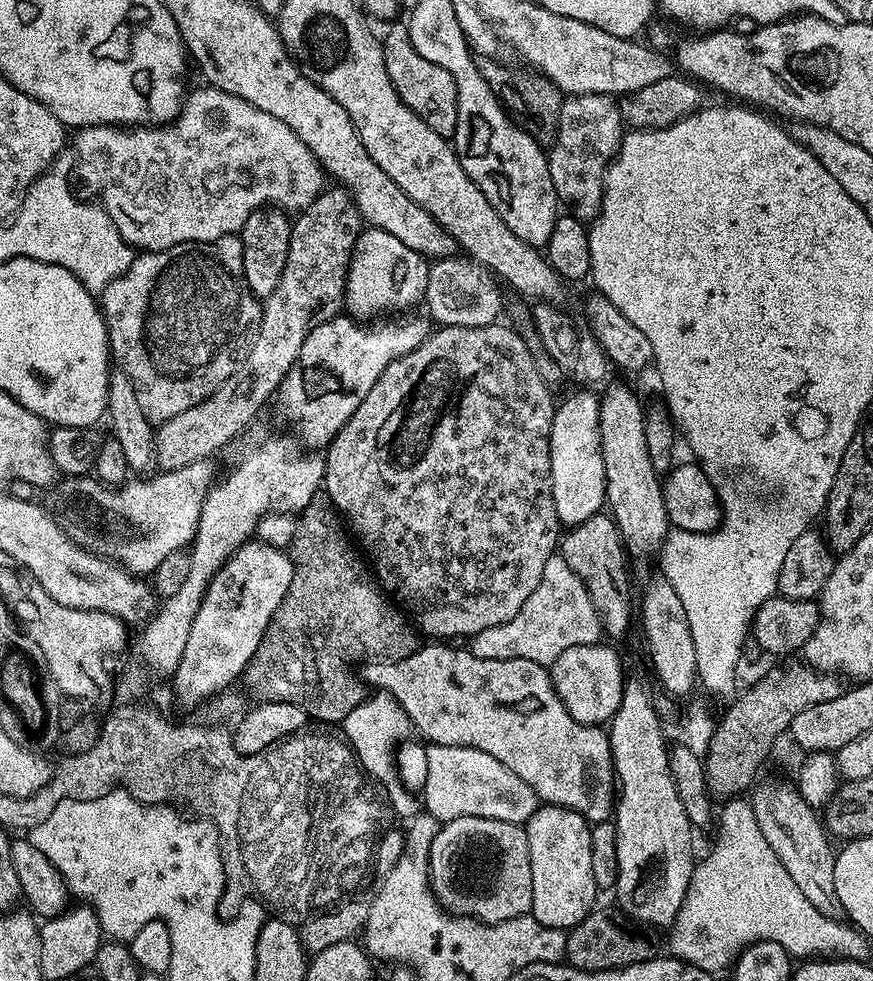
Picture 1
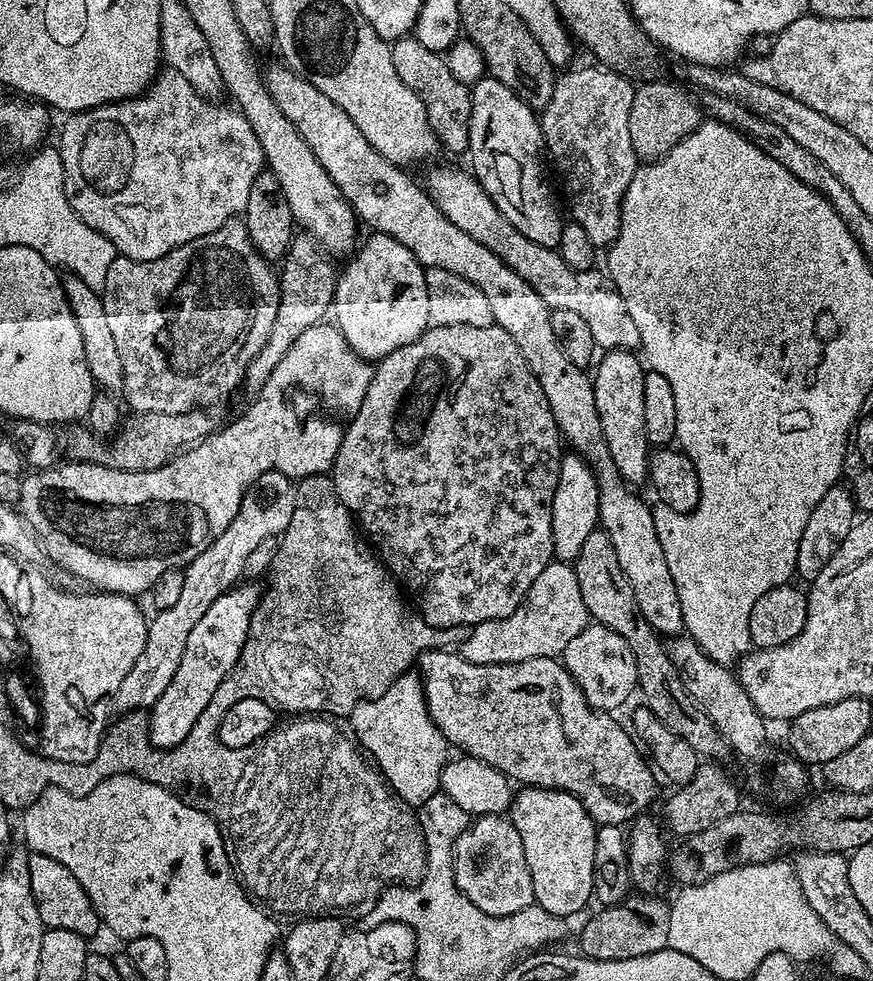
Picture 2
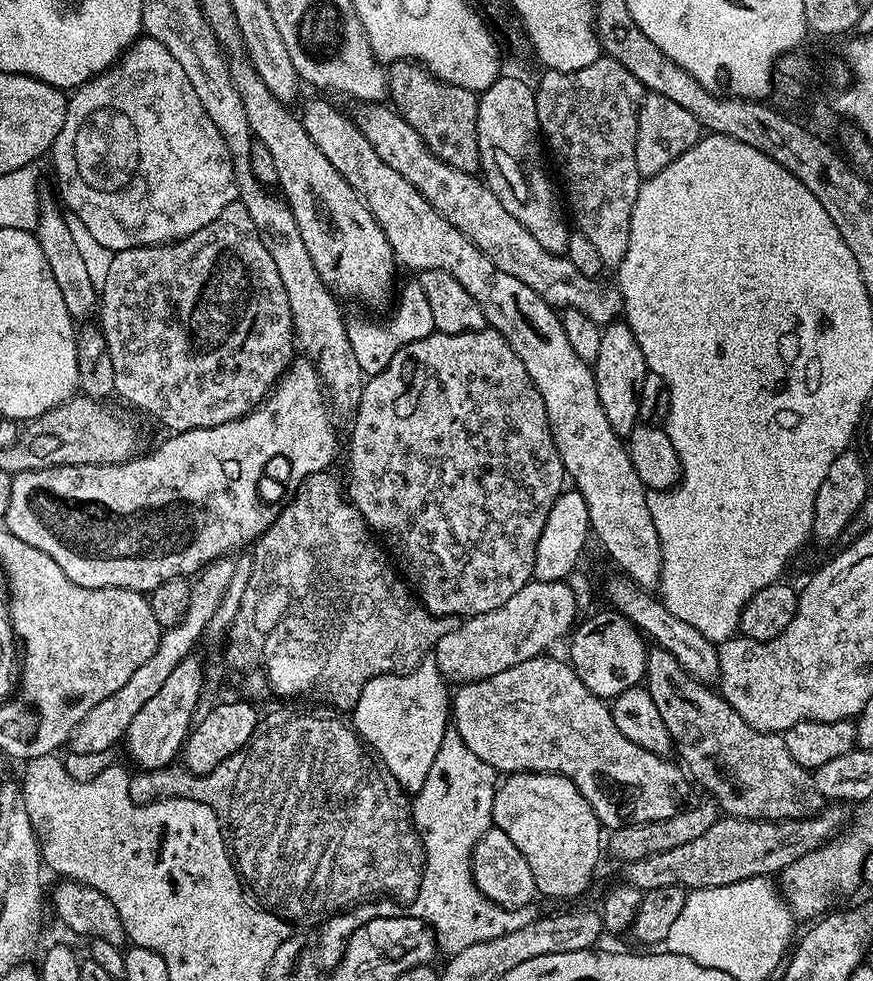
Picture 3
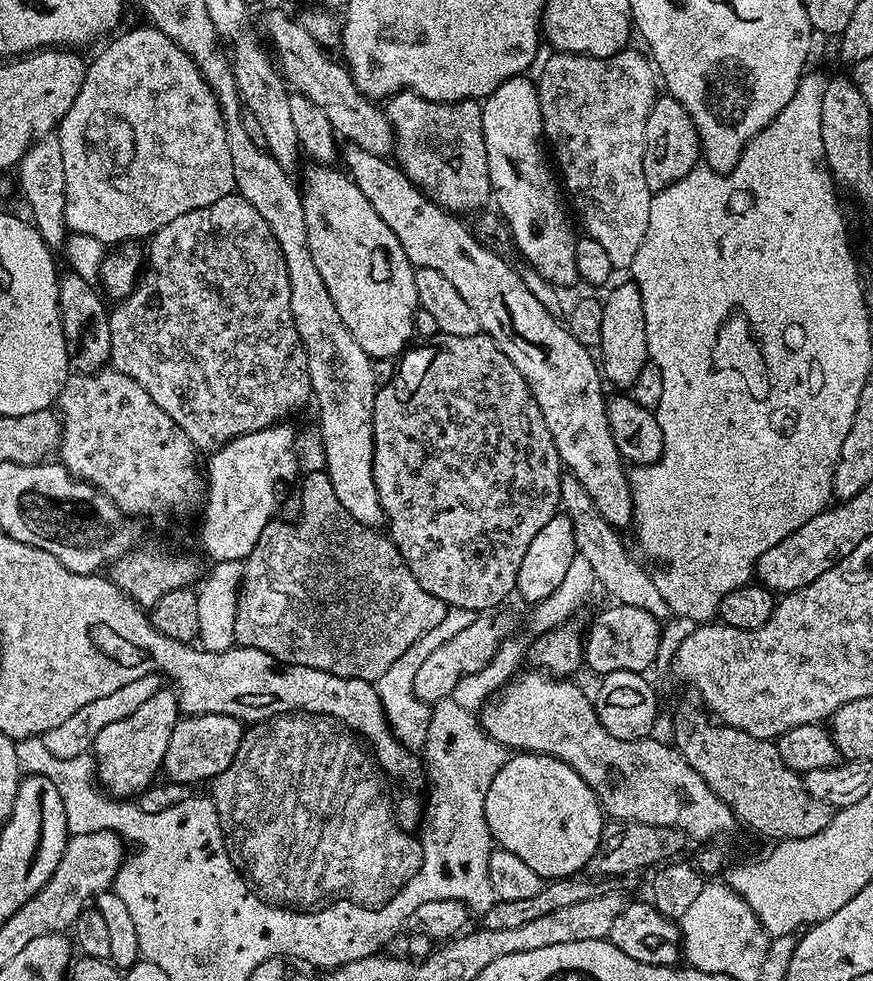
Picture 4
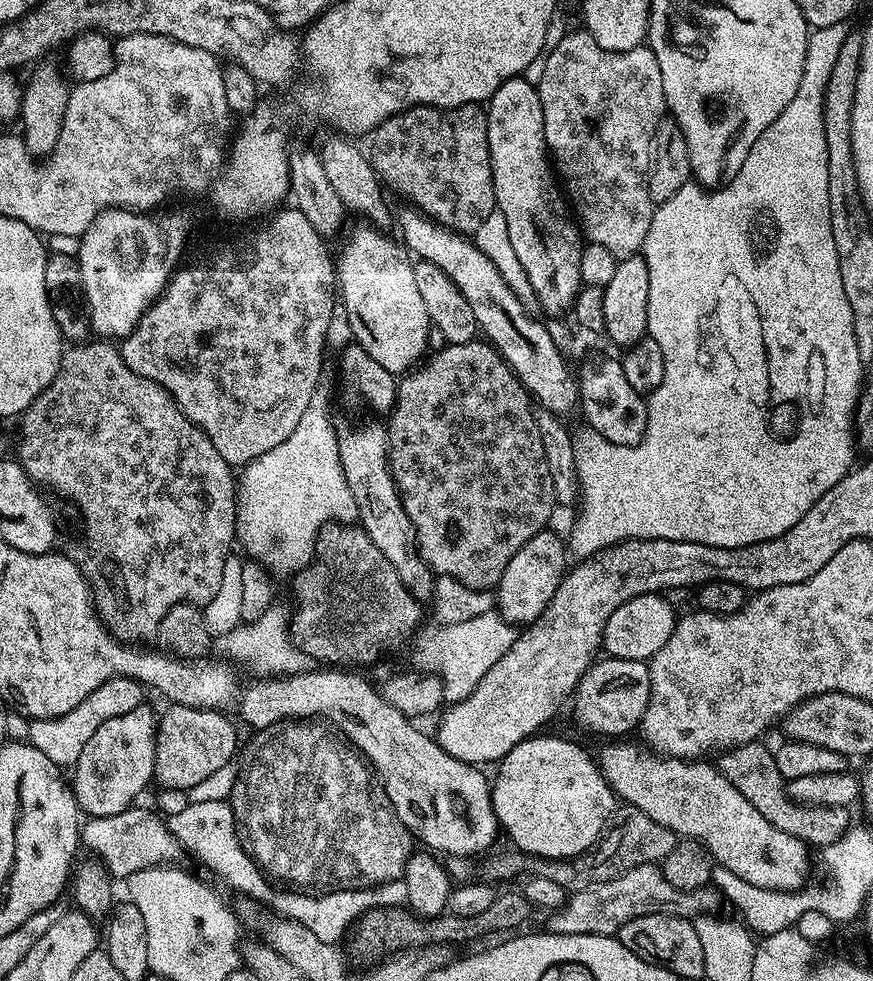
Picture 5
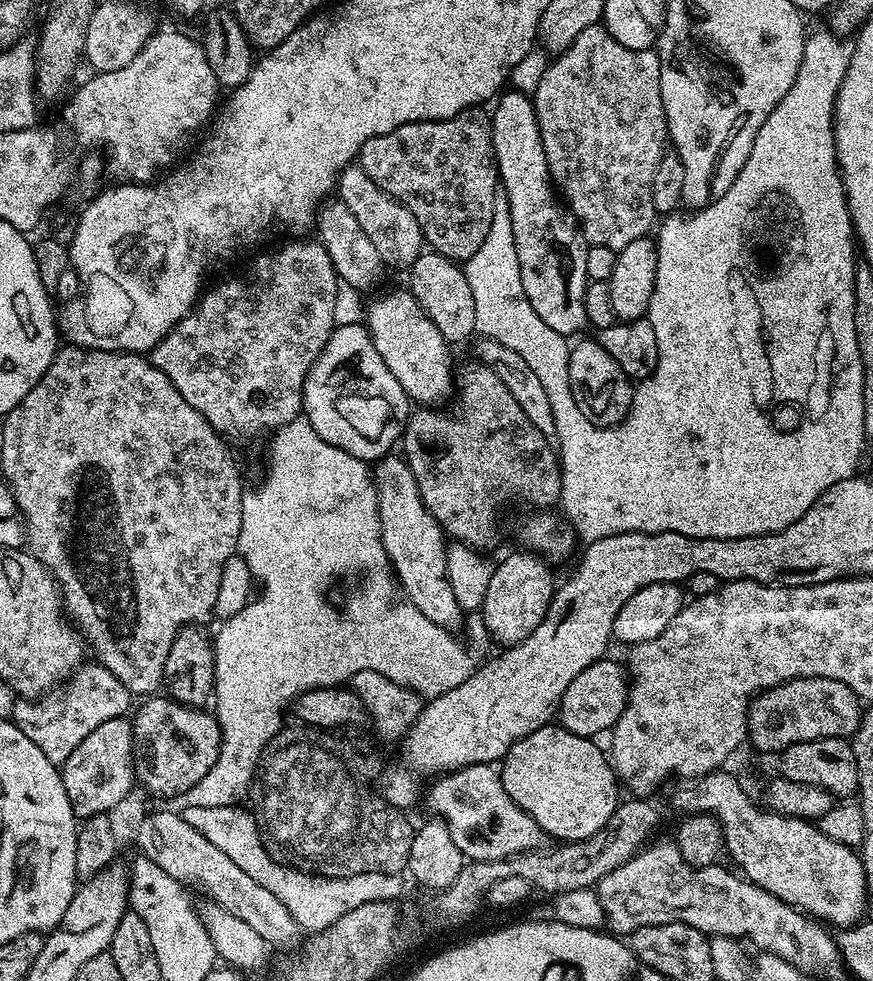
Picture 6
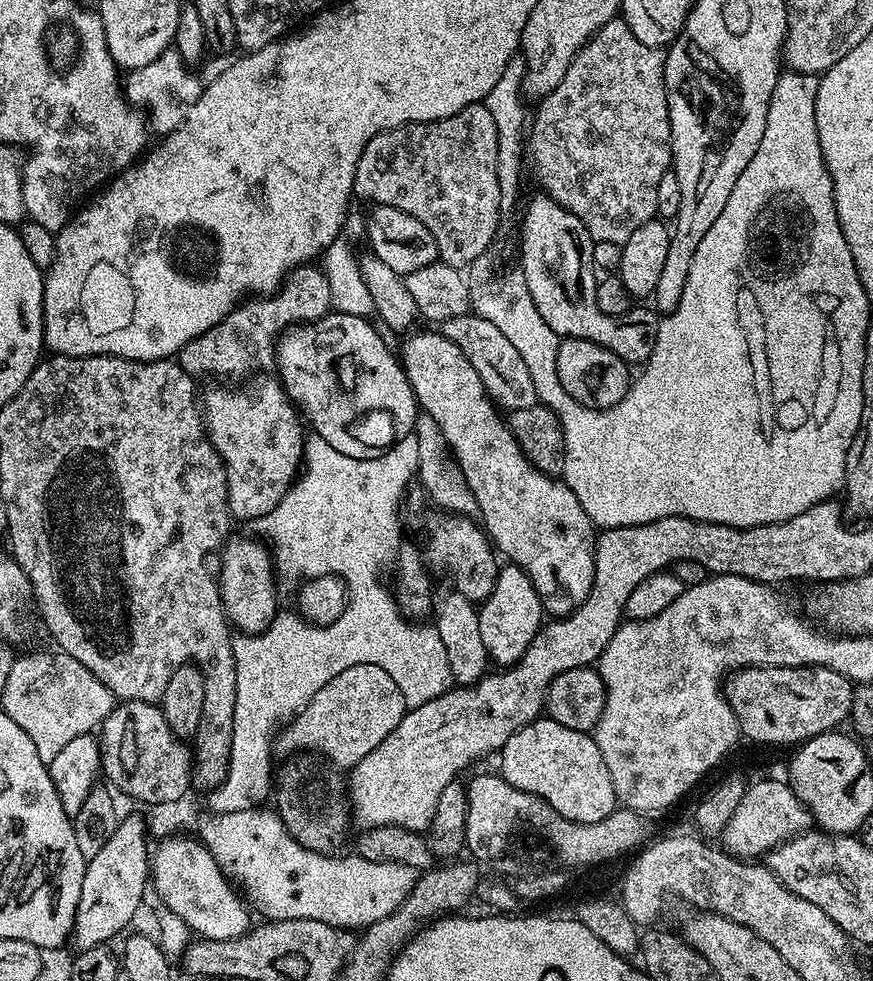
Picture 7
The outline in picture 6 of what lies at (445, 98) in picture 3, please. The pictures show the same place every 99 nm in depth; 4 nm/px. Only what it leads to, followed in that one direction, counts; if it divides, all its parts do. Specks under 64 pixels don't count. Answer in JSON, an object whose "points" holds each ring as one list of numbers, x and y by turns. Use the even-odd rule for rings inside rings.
{"points":[[477,106,462,110,449,120,414,120,403,124,386,134,370,138,358,157,360,168,370,174,370,182,414,214,425,245,457,262,469,260,482,244,494,214,494,198,498,195,496,158,492,155,492,122,484,110]]}

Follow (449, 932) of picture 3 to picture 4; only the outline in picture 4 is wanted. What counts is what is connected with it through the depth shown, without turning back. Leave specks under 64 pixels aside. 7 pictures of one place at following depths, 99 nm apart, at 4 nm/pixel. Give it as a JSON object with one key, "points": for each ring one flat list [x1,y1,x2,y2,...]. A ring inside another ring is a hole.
{"points":[[451,695,431,705,429,729,426,730,422,753,426,780,432,783,432,789,426,795,426,811,418,836,418,843,422,846,422,866,418,874,408,880,406,887,421,904,431,900,453,900,465,904,469,913,482,914,497,902,494,886,490,886,490,854,494,851,494,841,490,826,486,826,486,790,490,790,494,774,498,774,498,770,502,770,508,761,509,749,491,740,480,727,477,713,458,706]]}

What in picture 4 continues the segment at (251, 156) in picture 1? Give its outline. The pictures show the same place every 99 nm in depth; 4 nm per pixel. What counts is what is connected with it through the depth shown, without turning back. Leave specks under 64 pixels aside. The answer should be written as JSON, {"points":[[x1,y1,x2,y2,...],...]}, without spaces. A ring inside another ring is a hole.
{"points":[[143,26,132,28,129,32,121,31,115,38,109,39,104,49,96,56,96,61,87,65,88,73,82,82,82,90,78,90,78,98,74,98,74,106,61,118,58,125,58,139,62,146,62,170,66,170,66,202,64,206,64,222,72,232,86,234,99,240,105,246,118,246,123,242,140,242,150,238,166,222,174,222,182,214,190,210,198,210,218,202,218,198,233,195,234,165,230,163,230,146,226,146,226,130,220,108,216,105,216,96,210,86,200,77,198,66,178,45,166,34,156,28]]}

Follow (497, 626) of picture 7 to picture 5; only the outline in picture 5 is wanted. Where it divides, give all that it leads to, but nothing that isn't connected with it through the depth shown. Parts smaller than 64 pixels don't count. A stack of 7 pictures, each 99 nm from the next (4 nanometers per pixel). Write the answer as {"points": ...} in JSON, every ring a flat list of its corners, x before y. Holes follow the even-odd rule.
{"points":[[553,530,534,534,514,558,510,558,502,578,494,589,495,607,502,619,513,626,527,626,544,613,546,606,554,598,554,590,564,581,564,574,570,564,570,553,565,541]]}

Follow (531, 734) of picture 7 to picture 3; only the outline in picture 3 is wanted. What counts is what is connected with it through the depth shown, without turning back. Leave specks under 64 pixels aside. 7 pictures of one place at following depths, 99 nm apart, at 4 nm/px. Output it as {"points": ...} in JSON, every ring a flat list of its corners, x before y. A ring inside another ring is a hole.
{"points":[[513,772,499,781,492,823,518,846,534,874,537,893,550,899,570,899,582,893,602,856,602,825,578,786,549,772]]}

